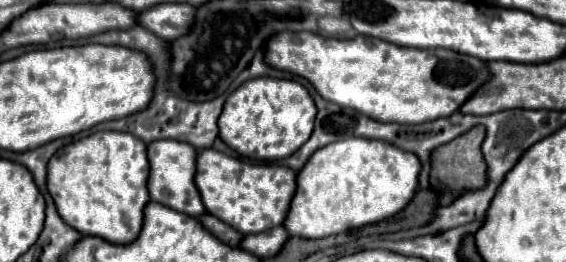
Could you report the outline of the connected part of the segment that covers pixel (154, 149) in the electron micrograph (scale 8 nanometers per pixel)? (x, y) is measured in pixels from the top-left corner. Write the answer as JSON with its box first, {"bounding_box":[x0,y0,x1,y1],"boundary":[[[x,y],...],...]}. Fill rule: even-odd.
{"bounding_box":[147,140,205,216],"boundary":[[[155,140],[147,144],[147,158],[149,158],[149,196],[153,202],[169,206],[177,212],[185,212],[187,216],[197,216],[197,212],[205,212],[201,196],[193,184],[195,176],[195,158],[197,150],[191,144],[181,144],[179,140]]]}

